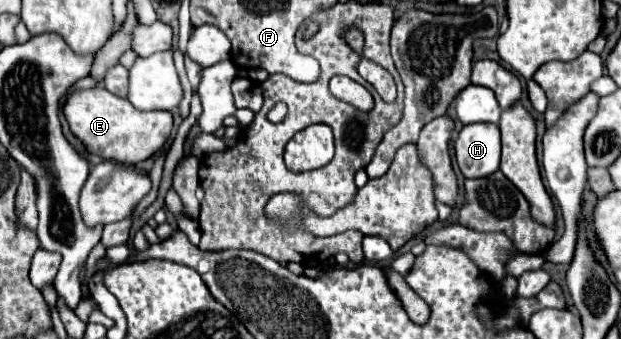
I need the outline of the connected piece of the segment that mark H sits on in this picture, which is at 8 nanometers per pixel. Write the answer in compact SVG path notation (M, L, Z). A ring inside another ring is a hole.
M467 124L455 140L457 164L465 178L485 178L499 170L501 134L497 124Z

